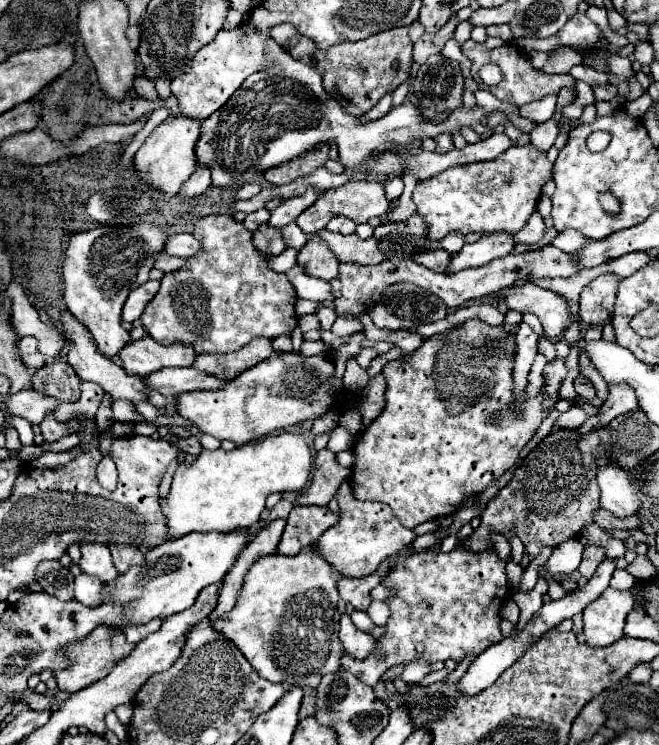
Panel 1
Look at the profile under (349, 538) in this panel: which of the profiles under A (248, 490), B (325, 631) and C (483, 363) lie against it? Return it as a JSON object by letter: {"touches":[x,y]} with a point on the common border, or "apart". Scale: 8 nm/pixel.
{"A":"apart","B":{"touches":[325,560]},"C":{"touches":[381,502]}}

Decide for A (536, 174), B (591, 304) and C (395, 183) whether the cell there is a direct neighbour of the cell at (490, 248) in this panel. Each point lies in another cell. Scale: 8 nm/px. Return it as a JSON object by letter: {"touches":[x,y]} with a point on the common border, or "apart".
{"A":{"touches":[500,231]},"B":"apart","C":"apart"}

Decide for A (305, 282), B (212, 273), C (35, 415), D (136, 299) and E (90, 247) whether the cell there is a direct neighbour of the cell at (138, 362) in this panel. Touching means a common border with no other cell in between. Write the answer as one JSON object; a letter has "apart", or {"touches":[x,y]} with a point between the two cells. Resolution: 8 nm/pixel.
{"A":"apart","B":{"touches":[172,343]},"C":"apart","D":"apart","E":{"touches":[121,349]}}

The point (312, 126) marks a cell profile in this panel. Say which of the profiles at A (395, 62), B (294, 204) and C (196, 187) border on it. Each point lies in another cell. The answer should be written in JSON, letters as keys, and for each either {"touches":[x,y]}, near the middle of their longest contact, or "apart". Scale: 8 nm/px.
{"A":{"touches":[322,85]},"B":"apart","C":{"touches":[209,170]}}

